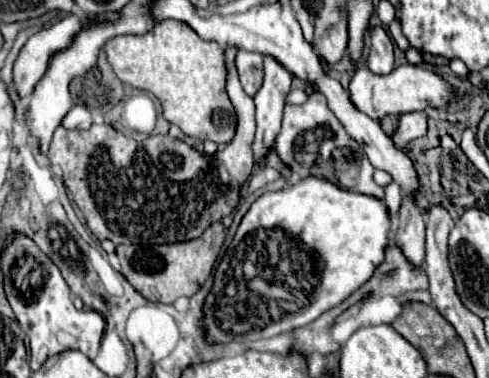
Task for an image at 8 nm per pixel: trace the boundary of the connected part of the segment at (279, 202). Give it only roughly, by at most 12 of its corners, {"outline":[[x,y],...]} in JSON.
{"outline":[[264,192],[202,306],[210,344],[310,324],[384,260],[378,198]]}

